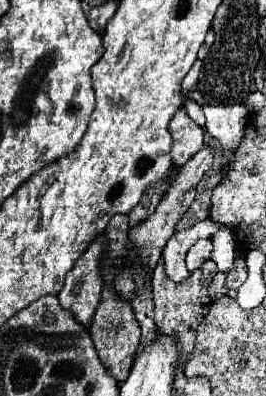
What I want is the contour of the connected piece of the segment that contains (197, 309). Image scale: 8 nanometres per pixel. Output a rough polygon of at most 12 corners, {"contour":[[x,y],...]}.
{"contour":[[163,256],[151,290],[161,330],[175,334],[185,358],[207,316],[207,288],[215,262],[205,260],[187,280],[163,274]]}

